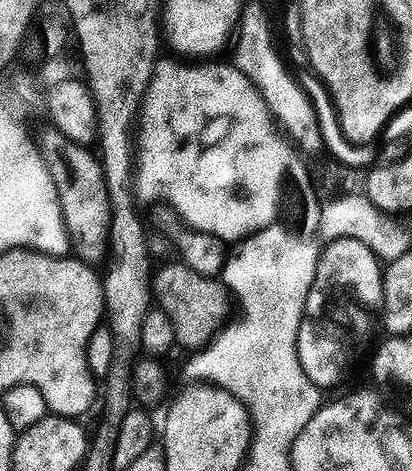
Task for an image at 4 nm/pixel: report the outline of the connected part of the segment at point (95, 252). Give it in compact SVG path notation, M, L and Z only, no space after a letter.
M72 142L66 146L63 159L67 162L67 179L58 180L63 216L71 233L74 254L84 261L96 261L102 255L104 258L111 233L111 198L103 176L103 165L96 152L94 155L86 146Z

